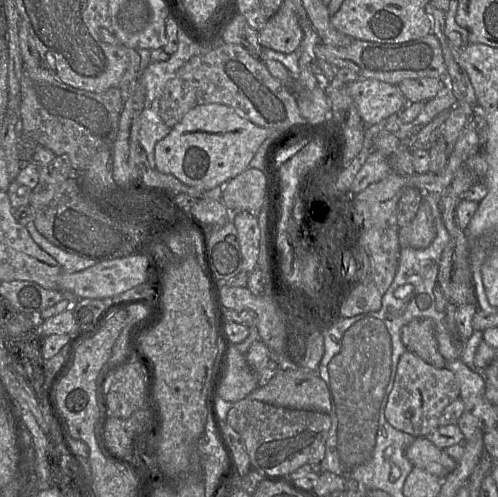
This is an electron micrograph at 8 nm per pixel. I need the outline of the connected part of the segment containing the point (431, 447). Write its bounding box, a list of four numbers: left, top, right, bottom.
[405,437,448,479]

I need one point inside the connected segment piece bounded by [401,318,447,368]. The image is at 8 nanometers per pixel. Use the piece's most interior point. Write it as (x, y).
(418, 336)

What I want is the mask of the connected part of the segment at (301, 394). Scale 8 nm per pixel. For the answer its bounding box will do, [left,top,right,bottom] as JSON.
[247,366,332,414]

